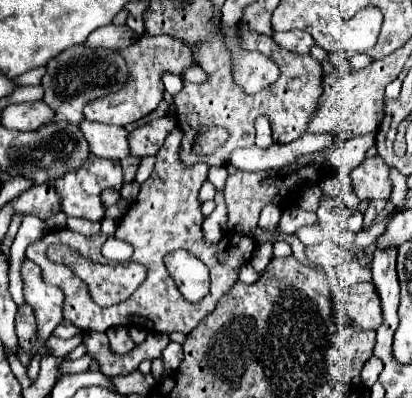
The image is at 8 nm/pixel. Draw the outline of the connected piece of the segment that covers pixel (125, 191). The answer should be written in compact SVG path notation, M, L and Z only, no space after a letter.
M132 180L132 182L126 182L126 184L120 188L120 196L126 198L128 202L134 202L138 190L140 190L140 184L138 184L136 180Z

